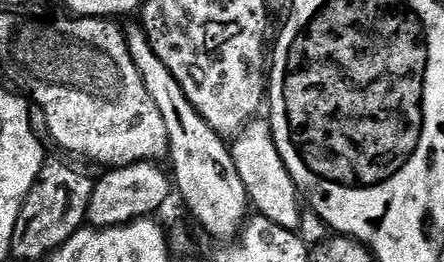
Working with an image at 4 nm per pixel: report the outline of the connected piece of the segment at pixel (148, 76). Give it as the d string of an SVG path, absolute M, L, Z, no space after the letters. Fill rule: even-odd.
M138 22L131 23L125 27L125 34L129 57L133 57L133 65L137 65L137 73L141 73L141 81L145 81L145 89L149 89L153 105L157 105L161 113L161 121L165 121L169 164L177 195L183 198L184 205L200 225L213 238L219 239L215 241L234 240L249 218L249 200L245 184L241 182L241 173L237 173L237 165L231 156L228 140L214 131L205 117L197 113L197 109L193 109L189 97L185 97L181 85L177 85L177 77L173 77L165 61L153 53L153 45L149 45L143 26Z

